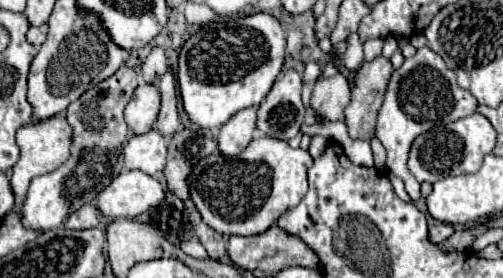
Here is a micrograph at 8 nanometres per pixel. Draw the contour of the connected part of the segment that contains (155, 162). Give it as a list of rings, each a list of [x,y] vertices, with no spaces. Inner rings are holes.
[[[158,128],[148,130],[148,134],[132,136],[122,148],[124,166],[128,170],[142,170],[146,174],[154,174],[166,164],[166,138],[158,132]]]

